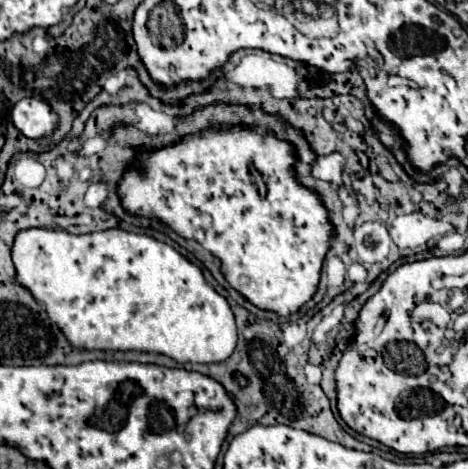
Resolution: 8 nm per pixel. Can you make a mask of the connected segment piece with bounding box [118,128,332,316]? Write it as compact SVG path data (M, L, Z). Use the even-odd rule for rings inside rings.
M234 128L234 130L210 130L210 132L204 132L204 134L196 134L196 136L186 136L182 142L178 142L176 146L170 146L170 148L164 148L164 150L158 150L150 156L146 156L144 160L144 168L138 172L138 174L126 174L126 178L122 178L120 186L118 186L118 192L120 192L120 198L122 198L122 206L132 212L132 214L142 214L142 216L152 216L152 218L160 218L164 220L166 224L172 226L172 230L176 230L182 238L194 238L196 242L200 242L210 254L214 254L218 260L220 260L220 270L222 274L226 276L228 284L232 288L236 288L246 300L250 300L252 304L256 304L258 308L264 308L264 310L272 310L280 316L288 316L292 312L296 312L306 300L312 298L312 294L316 292L316 286L318 286L318 280L320 280L320 268L322 268L322 260L324 260L324 254L326 250L330 248L330 240L332 240L332 226L330 226L330 220L328 220L328 212L326 208L320 204L318 196L306 188L302 188L296 180L294 180L294 172L292 172L292 166L294 166L294 154L292 154L292 148L274 138L274 134L264 134L264 136L258 136L256 130L240 130L240 128ZM248 166L254 166L262 178L264 178L264 184L266 184L266 194L260 196L258 188L254 186L254 180L252 180L252 174L248 170Z

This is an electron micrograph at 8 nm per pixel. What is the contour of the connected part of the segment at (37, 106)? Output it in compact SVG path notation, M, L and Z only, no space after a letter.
M24 98L12 110L14 126L22 136L38 140L50 136L58 128L58 114L42 100Z

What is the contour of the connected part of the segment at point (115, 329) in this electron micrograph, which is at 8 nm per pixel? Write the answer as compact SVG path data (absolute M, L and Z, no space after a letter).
M46 228L18 232L12 248L18 284L26 286L34 298L44 304L50 320L60 326L64 336L86 350L142 350L166 354L172 360L212 364L226 360L236 346L234 314L224 296L220 296L204 278L202 270L184 258L178 250L146 234L110 228L74 236Z

